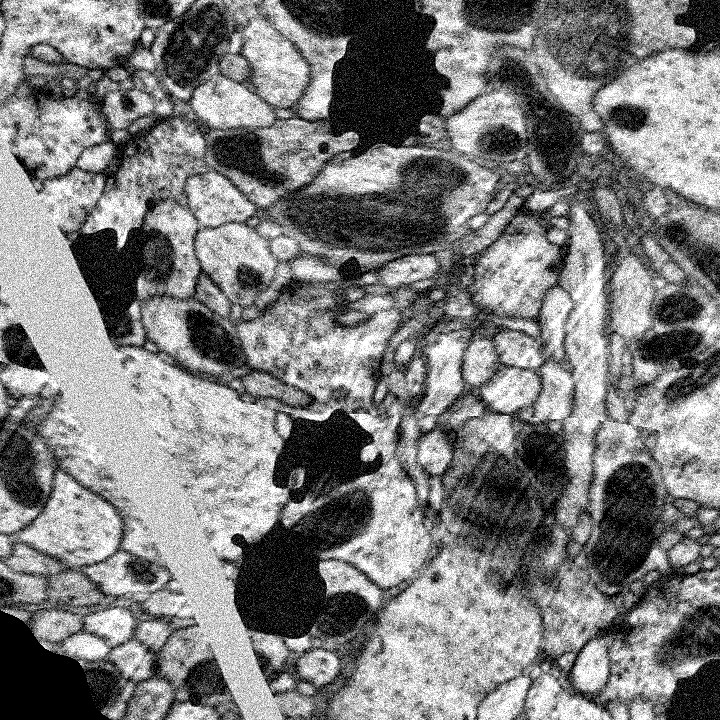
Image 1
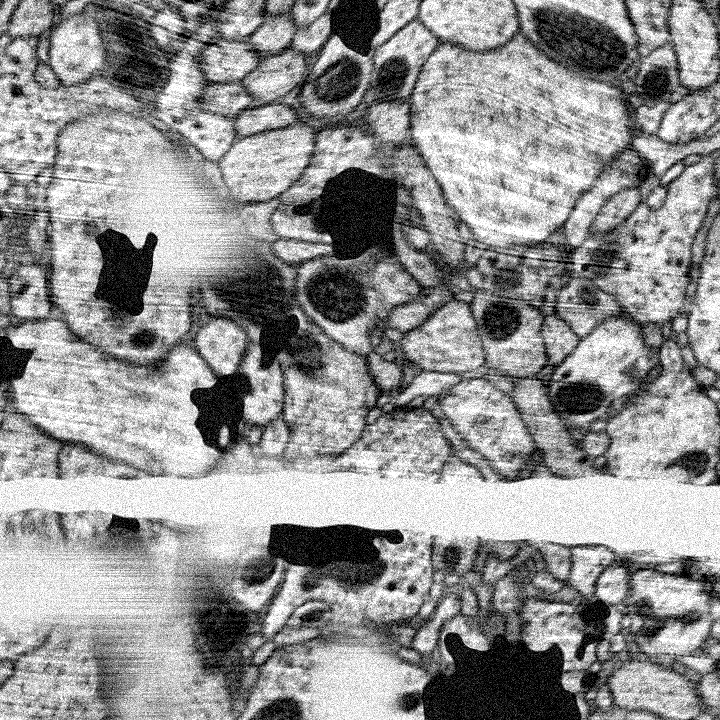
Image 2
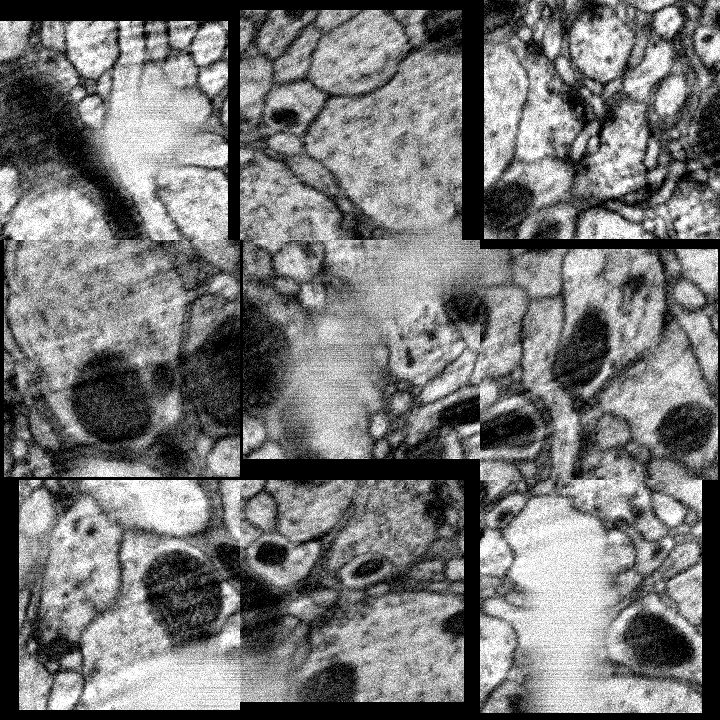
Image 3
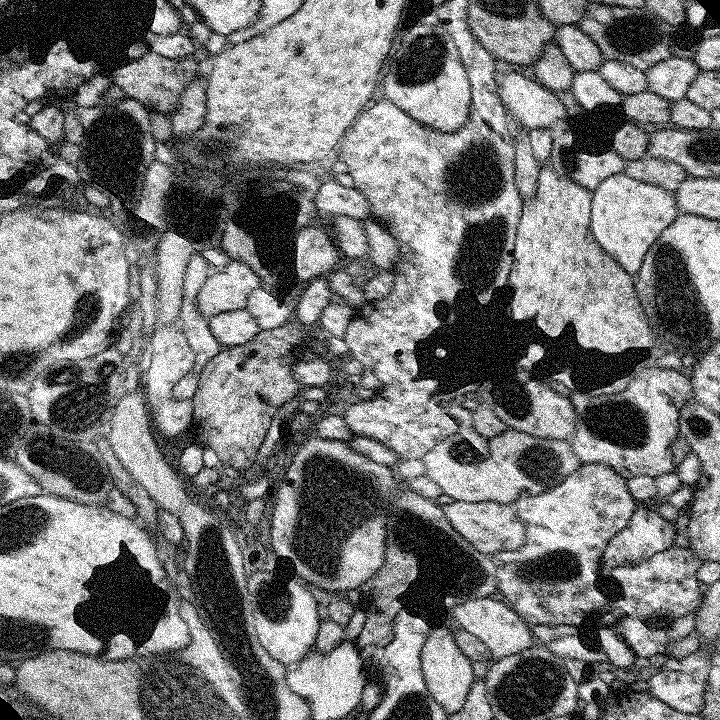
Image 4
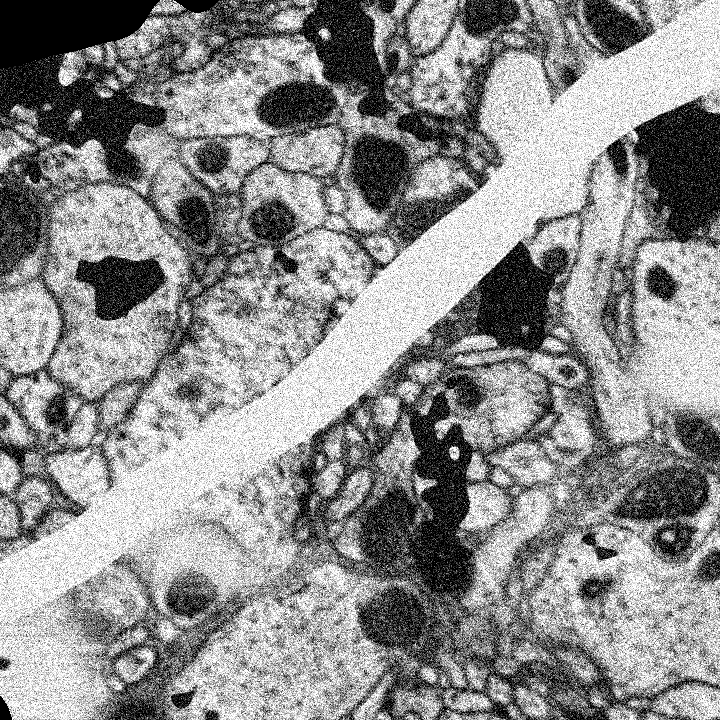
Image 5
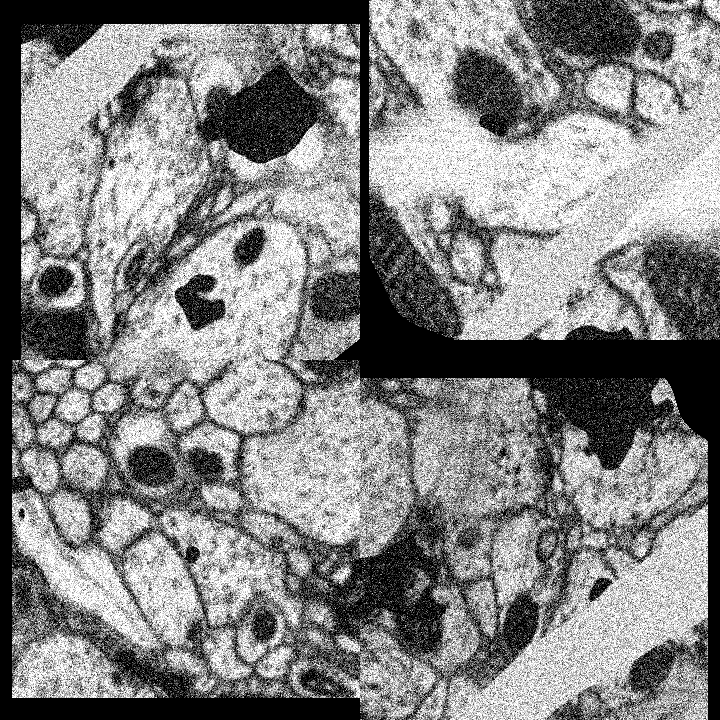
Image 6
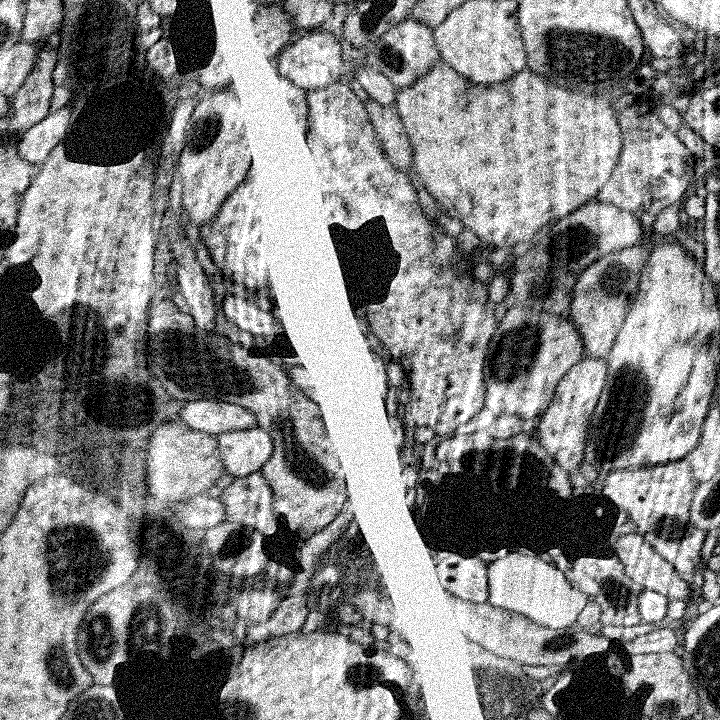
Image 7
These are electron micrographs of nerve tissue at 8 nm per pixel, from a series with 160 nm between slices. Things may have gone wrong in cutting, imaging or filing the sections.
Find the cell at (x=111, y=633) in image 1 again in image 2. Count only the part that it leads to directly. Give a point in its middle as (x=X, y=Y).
(x=312, y=37)

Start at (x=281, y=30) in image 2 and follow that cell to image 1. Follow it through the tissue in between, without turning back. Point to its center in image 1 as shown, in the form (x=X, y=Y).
(x=135, y=661)

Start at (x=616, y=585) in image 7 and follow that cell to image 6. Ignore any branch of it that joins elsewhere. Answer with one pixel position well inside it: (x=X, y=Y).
(x=326, y=28)

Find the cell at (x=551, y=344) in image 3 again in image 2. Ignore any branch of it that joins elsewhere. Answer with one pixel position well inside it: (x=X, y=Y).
(x=561, y=341)

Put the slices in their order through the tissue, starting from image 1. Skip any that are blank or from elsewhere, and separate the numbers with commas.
1, 4, 5, 7, 3, 6, 2

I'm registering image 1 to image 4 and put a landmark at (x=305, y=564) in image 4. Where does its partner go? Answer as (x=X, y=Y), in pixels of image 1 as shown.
(x=456, y=169)

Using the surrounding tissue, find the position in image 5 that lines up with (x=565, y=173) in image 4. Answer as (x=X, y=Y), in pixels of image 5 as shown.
(x=59, y=401)

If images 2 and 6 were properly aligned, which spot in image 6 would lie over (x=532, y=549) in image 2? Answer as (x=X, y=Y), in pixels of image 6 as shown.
(x=275, y=42)

